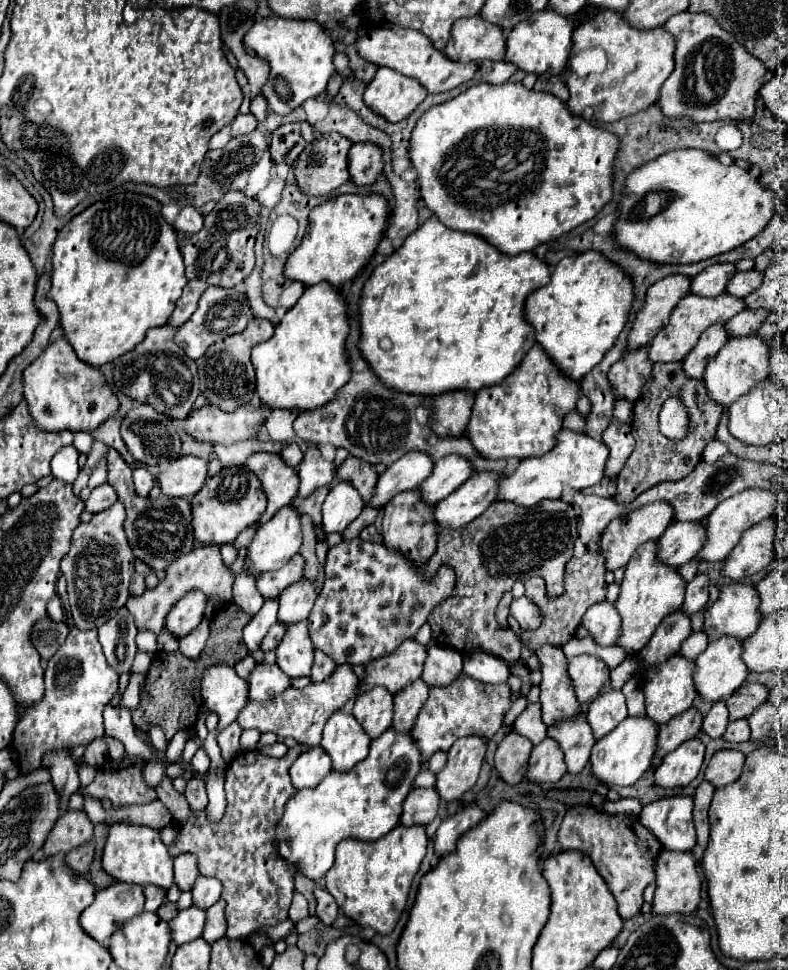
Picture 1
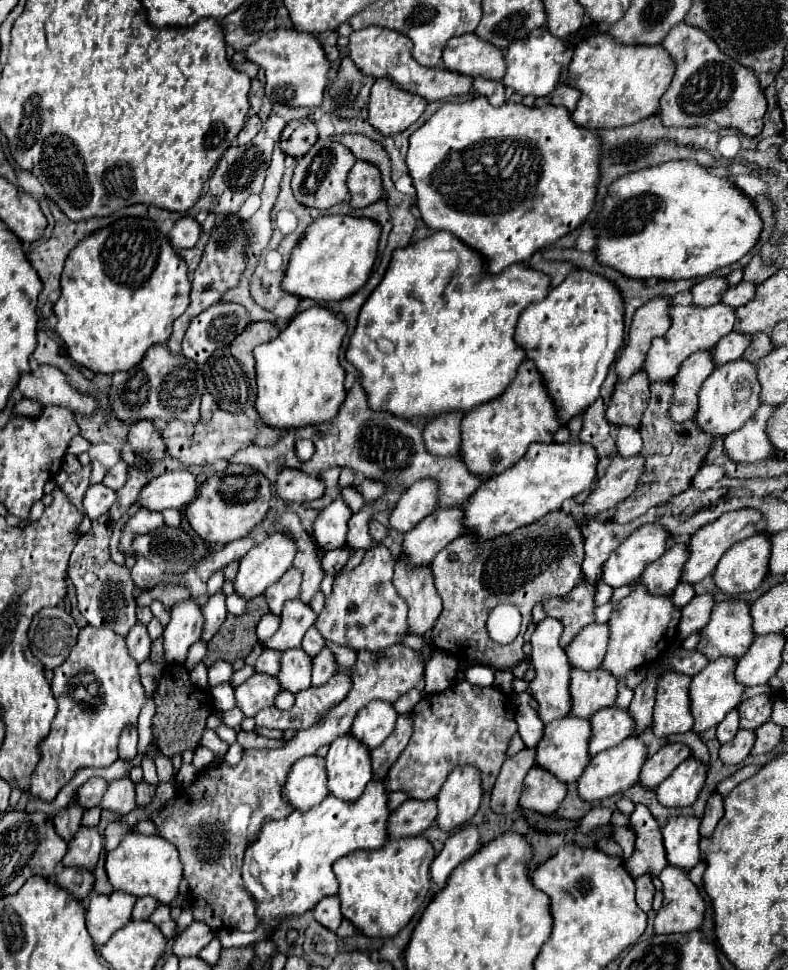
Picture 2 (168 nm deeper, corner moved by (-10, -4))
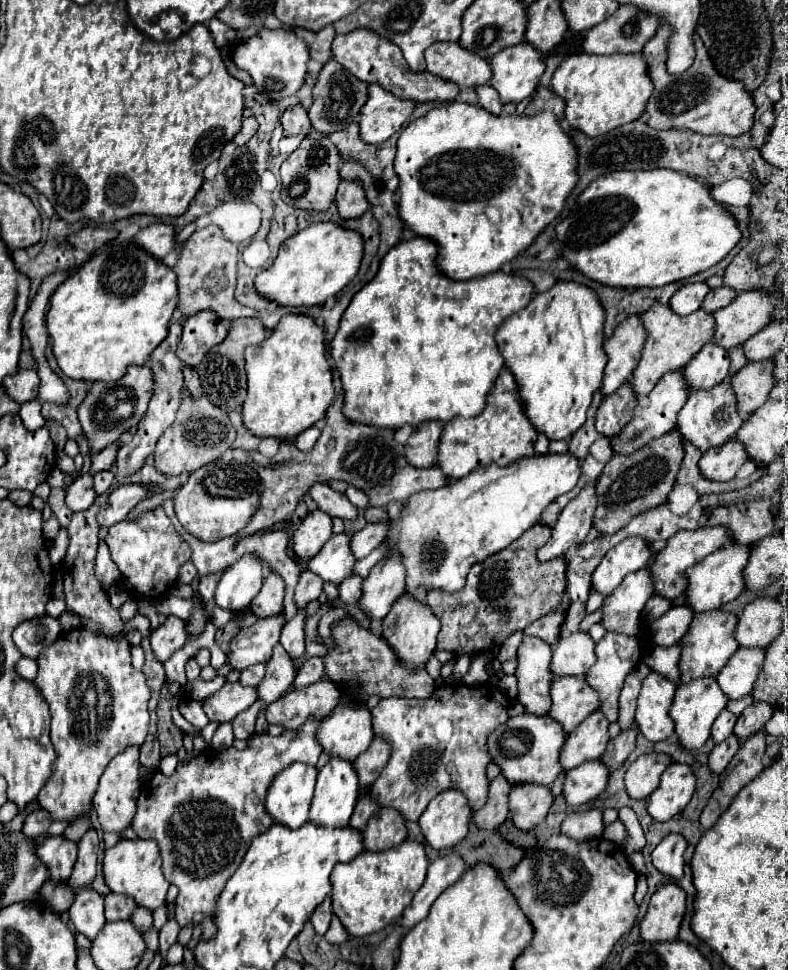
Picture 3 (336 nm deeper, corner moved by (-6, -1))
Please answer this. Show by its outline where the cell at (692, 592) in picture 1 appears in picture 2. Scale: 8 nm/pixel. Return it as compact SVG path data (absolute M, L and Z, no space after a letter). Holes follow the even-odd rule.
M710 593L696 595L688 605L682 607L682 619L678 625L678 639L686 639L690 633L700 631L710 619L710 611L714 607L714 597Z

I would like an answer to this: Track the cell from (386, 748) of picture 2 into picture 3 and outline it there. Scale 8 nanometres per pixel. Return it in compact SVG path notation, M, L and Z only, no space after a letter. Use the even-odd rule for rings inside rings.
M374 738L374 742L368 746L368 750L362 752L352 762L362 788L370 786L378 778L378 774L384 770L386 762L388 762L388 756L390 756L390 746L382 738Z

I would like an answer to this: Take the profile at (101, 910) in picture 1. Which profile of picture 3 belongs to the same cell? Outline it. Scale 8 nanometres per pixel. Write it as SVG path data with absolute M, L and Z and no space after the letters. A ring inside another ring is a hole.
M80 890L74 896L74 902L72 902L68 914L70 914L70 920L76 926L76 930L82 932L84 936L88 936L90 940L106 924L102 896L96 890Z

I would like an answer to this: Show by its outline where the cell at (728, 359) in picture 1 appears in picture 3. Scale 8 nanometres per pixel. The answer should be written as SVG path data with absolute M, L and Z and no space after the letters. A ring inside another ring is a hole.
M718 384L712 390L698 390L692 392L688 396L688 402L684 404L684 408L678 414L678 430L680 434L692 442L700 452L706 452L708 448L714 446L722 446L724 442L728 442L736 430L742 426L742 418L736 414L736 406L734 406L736 398L730 390L730 384Z

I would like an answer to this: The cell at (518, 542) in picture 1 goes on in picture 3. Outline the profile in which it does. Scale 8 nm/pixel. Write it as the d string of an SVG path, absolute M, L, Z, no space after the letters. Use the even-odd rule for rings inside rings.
M536 524L500 554L494 554L480 564L474 564L470 568L464 590L456 594L446 594L438 590L428 592L428 606L442 622L436 646L438 650L450 650L458 656L472 656L478 652L496 650L514 630L526 628L530 622L536 622L538 618L560 606L566 586L566 560L536 560L536 552L546 544L550 534L550 528L546 528L544 524ZM502 612L510 614L506 626L492 626L492 620L500 622Z

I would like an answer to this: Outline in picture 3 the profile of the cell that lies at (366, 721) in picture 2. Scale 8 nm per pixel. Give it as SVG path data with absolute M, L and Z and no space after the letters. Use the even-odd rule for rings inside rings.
M362 702L336 706L330 718L316 730L318 744L332 758L346 758L352 762L374 740L370 718L370 710L364 708Z

